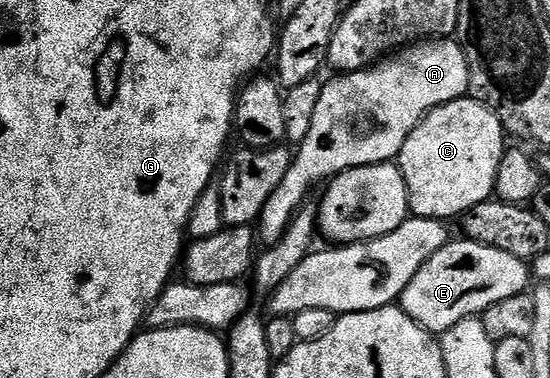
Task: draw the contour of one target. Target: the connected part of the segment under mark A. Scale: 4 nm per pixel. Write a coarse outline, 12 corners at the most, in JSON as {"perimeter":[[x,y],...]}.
{"perimeter":[[433,38],[322,85],[306,140],[261,212],[277,242],[315,182],[399,159],[468,89]]}

